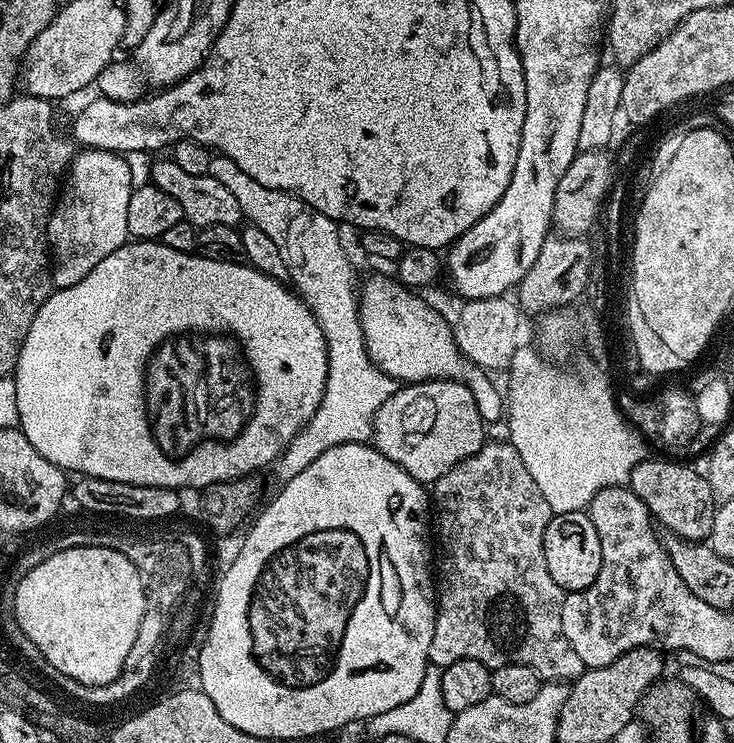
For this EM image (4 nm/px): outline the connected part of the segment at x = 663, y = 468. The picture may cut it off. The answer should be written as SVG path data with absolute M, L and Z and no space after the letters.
M645 458L638 466L634 466L632 475L627 477L627 487L638 494L638 498L642 498L648 507L648 513L658 521L661 529L672 532L683 540L707 541L718 507L707 475L691 463L676 458L663 459Z

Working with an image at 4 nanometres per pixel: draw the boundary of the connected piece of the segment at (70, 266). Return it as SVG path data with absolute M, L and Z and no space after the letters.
M85 148L72 157L48 219L48 247L53 289L82 282L102 258L129 243L126 210L134 187L132 168L120 152Z

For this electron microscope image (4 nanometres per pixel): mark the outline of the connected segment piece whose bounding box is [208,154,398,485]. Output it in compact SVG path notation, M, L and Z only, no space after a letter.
M213 155L208 175L218 178L218 182L238 198L243 219L258 226L258 230L263 230L274 241L274 246L278 246L278 254L282 254L282 262L286 262L291 287L312 311L318 326L322 326L322 338L326 338L326 390L310 422L288 443L287 450L274 465L277 481L283 485L302 474L318 454L326 454L326 450L334 446L371 441L372 419L382 402L396 392L398 384L374 366L366 350L358 284L352 281L352 264L344 253L337 221L302 203L297 196L254 182L246 170L225 156Z

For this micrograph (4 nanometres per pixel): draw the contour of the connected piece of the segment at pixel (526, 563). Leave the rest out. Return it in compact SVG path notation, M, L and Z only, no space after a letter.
M486 442L470 458L458 462L442 478L438 478L431 489L430 496L434 501L434 508L440 511L440 548L444 551L444 561L438 568L438 599L436 601L436 621L434 622L434 638L430 638L430 650L428 659L435 667L443 670L449 668L454 662L459 660L480 660L487 668L497 668L504 663L521 664L530 666L530 670L538 673L541 681L544 682L571 682L577 680L584 672L584 663L578 654L574 654L574 646L570 646L570 638L562 630L562 602L566 593L550 578L550 569L546 567L546 550L544 549L544 535L546 526L553 518L550 502L546 502L542 490L538 490L538 485L534 483L534 478L530 478L530 470L526 470L526 462L514 450L510 442L504 444L492 444Z

